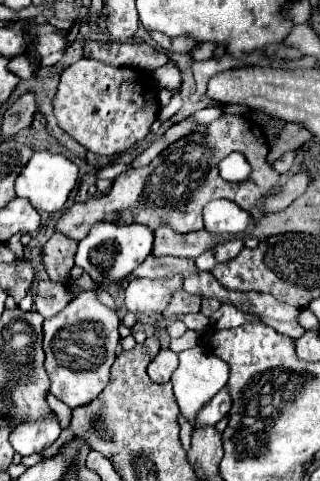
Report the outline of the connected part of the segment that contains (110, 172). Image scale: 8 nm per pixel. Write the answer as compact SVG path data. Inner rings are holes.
M121 163L119 165L107 165L107 167L99 169L95 175L97 175L97 179L115 179L117 173L125 172L127 168L126 164Z

